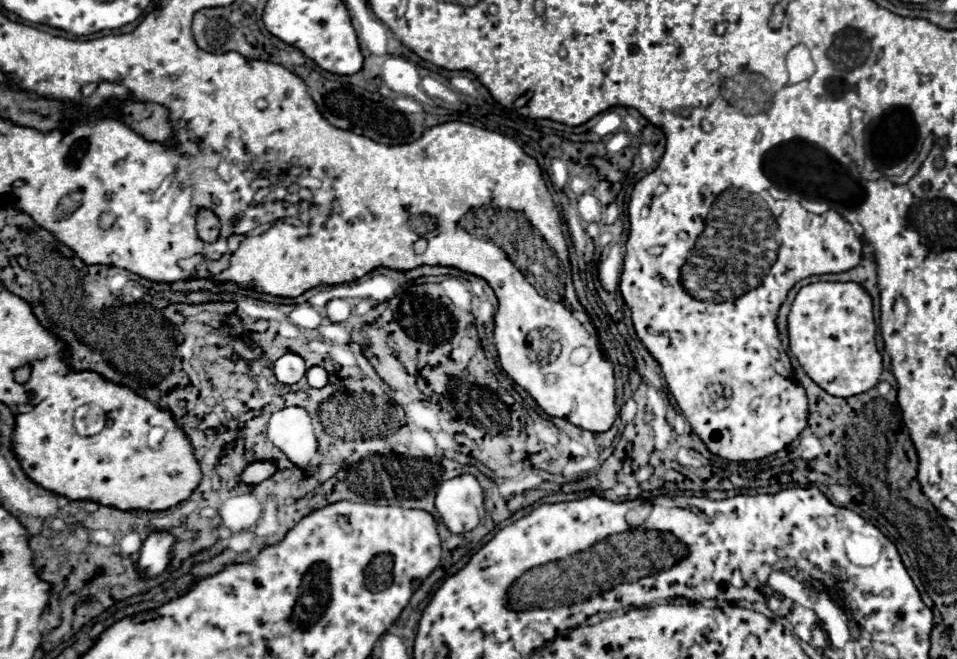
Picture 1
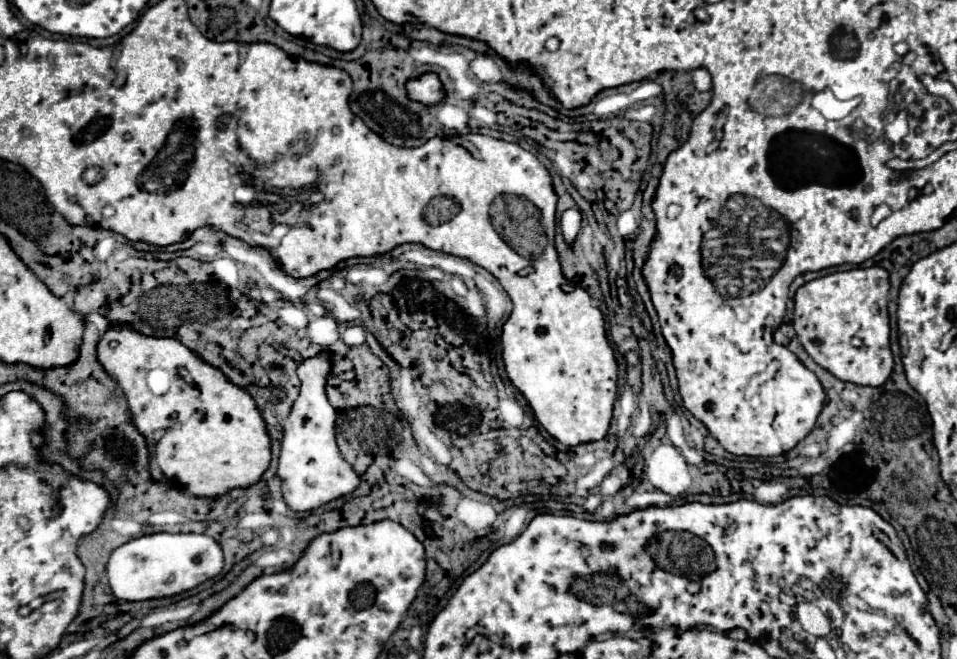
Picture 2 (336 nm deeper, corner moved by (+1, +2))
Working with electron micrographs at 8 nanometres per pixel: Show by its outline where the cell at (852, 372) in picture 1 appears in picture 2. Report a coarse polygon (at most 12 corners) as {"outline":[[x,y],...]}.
{"outline":[[837,271],[795,293],[805,351],[841,381],[893,371],[889,273]]}

